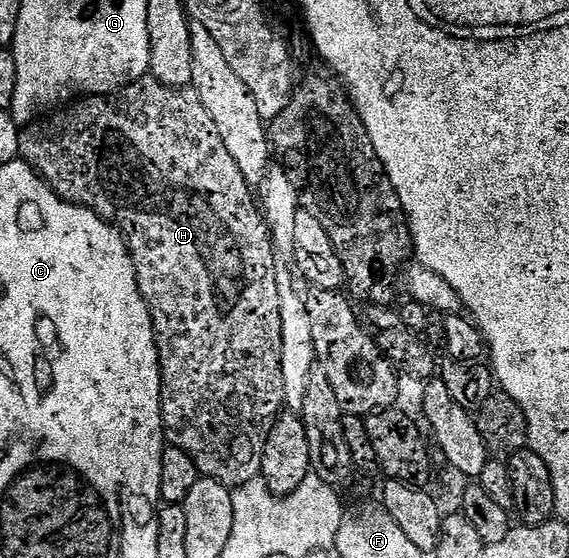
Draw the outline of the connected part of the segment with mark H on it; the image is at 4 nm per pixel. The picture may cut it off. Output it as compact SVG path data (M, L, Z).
M153 76L133 82L126 89L112 94L83 97L67 105L61 112L51 113L30 123L18 135L18 152L21 161L38 172L59 196L73 206L83 206L93 214L113 224L126 239L134 260L138 287L154 321L154 339L158 342L158 363L162 369L162 424L164 438L169 445L178 446L196 464L199 475L237 488L255 481L261 475L266 445L274 425L278 423L284 407L284 372L281 370L281 310L277 291L276 252L270 239L270 226L262 219L254 203L255 191L246 182L244 173L228 152L227 145L216 128L216 123L204 108L197 93L186 88L166 86Z

